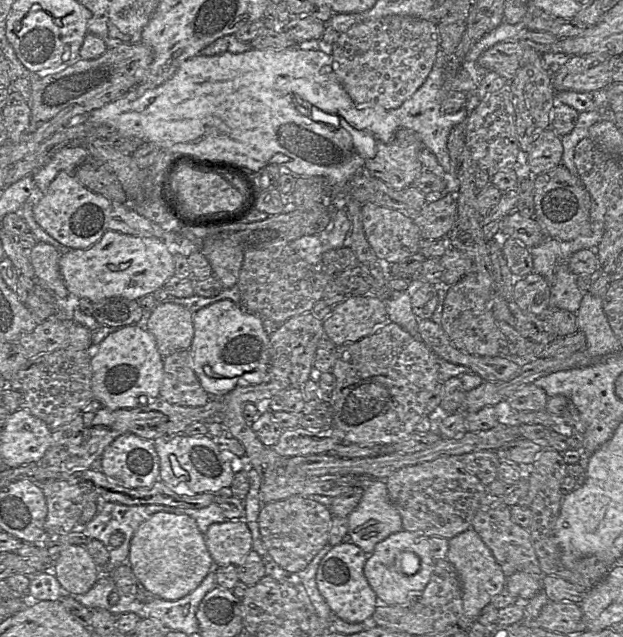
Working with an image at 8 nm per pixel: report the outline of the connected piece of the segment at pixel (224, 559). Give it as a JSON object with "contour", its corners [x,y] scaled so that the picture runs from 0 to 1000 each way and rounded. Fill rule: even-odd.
{"contour":[[[390,815],[342,821],[327,843],[345,889],[384,887],[404,863],[404,840]]]}

